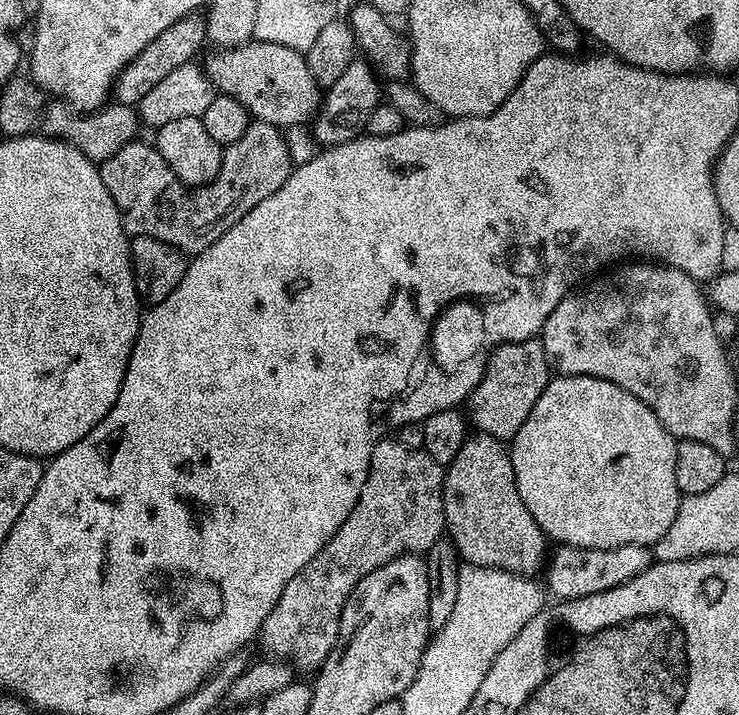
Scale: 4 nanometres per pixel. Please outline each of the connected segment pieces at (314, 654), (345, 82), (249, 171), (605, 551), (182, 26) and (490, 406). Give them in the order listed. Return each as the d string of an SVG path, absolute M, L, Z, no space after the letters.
M395 438L379 440L370 454L370 470L366 482L362 486L362 494L350 510L346 522L338 526L334 538L286 582L286 590L282 590L282 598L270 610L264 625L258 633L258 644L265 648L269 657L287 661L301 672L315 673L326 662L330 650L336 645L338 626L342 618L342 610L358 582L366 574L378 570L395 556L405 554L424 554L435 542L441 539L445 531L444 522L444 473L445 469L430 454L418 448L402 446Z
M357 58L346 66L346 70L332 85L326 88L322 96L319 111L311 125L312 136L317 145L331 146L354 140L368 127L371 112L382 103L382 84L377 72L364 58Z
M262 120L253 122L238 142L223 149L224 161L218 174L210 184L199 186L183 184L160 151L142 140L132 140L118 154L99 161L102 186L110 190L110 198L118 206L120 221L129 237L158 238L185 254L201 252L218 242L242 214L250 214L262 198L270 198L294 167L283 131Z
M566 544L557 547L546 561L546 588L551 595L552 592L556 595L557 601L586 598L590 594L614 590L614 586L622 586L638 578L638 574L645 572L652 563L654 552L646 544L627 544L613 548L575 548Z
M200 14L182 18L174 22L174 26L166 26L166 30L162 30L162 34L158 34L158 38L154 38L154 42L150 42L150 46L146 46L146 50L142 50L142 54L138 54L138 58L134 58L118 74L111 91L115 103L138 105L140 100L166 77L166 74L173 73L178 66L193 63L197 59L195 56L200 51L199 56L205 51L207 39L207 22Z
M543 339L501 344L492 349L484 376L466 401L466 416L471 427L476 432L510 442L518 434L522 422L530 418L530 410L534 410L534 402L542 398L542 390L546 390L549 379L550 365Z

